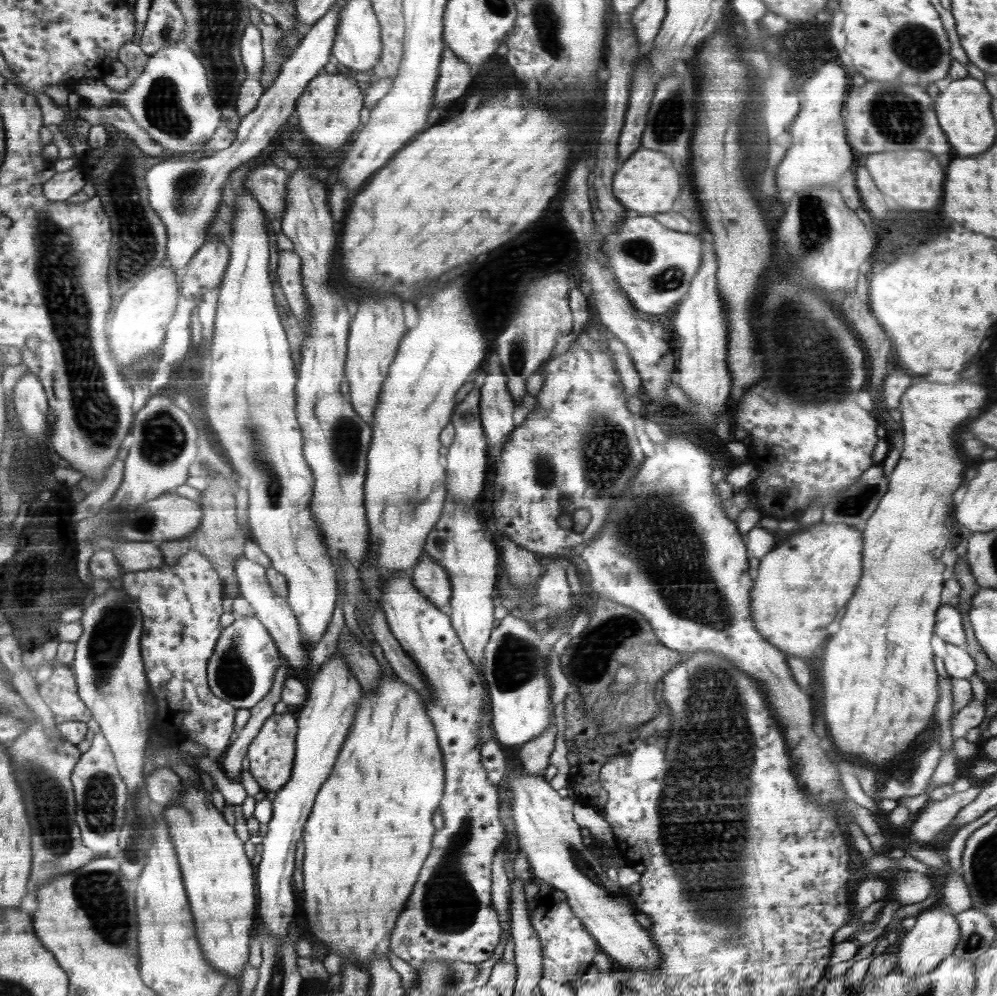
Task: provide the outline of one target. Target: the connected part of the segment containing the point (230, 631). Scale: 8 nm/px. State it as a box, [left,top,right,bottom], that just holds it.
[207,615,280,710]

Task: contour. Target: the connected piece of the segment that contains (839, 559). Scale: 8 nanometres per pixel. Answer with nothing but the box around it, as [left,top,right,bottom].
[752,521,864,660]

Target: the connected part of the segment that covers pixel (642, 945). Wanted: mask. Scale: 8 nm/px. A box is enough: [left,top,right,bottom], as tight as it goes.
[506,770,661,972]

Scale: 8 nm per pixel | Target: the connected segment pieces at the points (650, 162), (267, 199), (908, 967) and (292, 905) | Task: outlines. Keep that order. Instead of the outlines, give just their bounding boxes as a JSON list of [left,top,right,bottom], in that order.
[[614,148,680,216],[246,164,288,219],[895,904,960,979],[257,649,362,940]]

